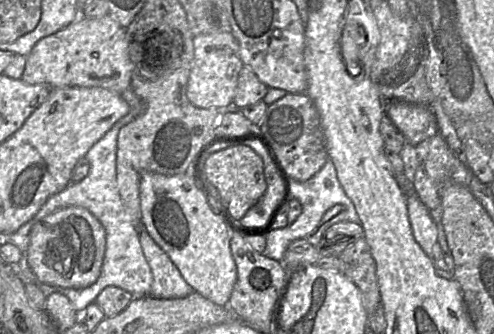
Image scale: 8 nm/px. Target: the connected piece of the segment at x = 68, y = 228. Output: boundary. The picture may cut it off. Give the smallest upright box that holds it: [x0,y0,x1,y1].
[27,206,106,289]

